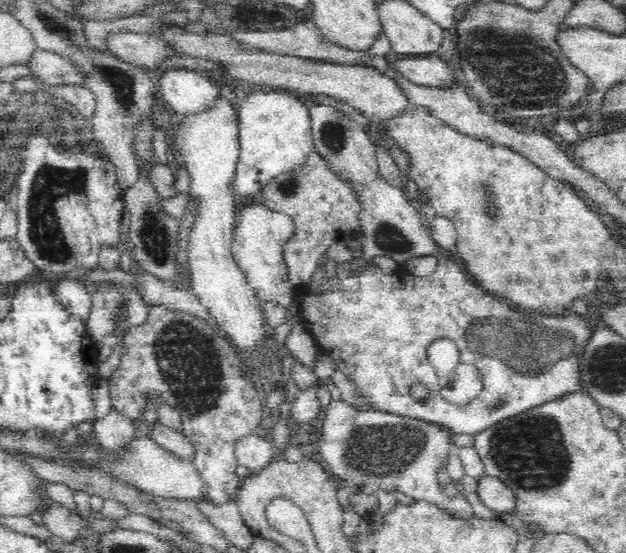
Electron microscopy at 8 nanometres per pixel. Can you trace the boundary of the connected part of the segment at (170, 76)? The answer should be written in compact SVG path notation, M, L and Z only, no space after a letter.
M172 68L165 70L159 82L159 92L161 92L164 100L168 102L174 112L183 116L194 114L195 111L200 111L204 107L210 106L211 100L220 94L220 88L215 85L210 75L190 69Z

